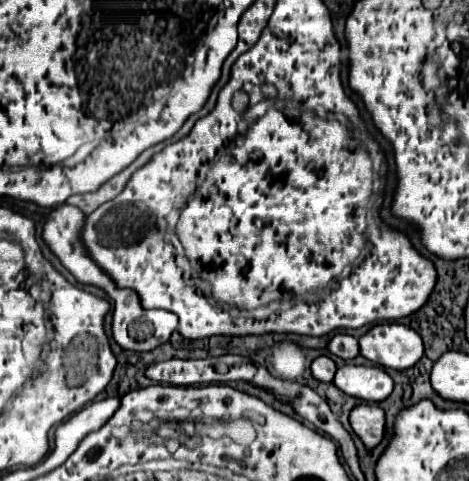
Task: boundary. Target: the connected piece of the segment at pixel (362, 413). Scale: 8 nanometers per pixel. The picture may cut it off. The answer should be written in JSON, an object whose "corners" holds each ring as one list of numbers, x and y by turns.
{"corners":[[360,403,350,411,350,425,354,429,354,433,362,439,362,443,372,449,378,445,378,441,384,435,384,411,372,403]]}

